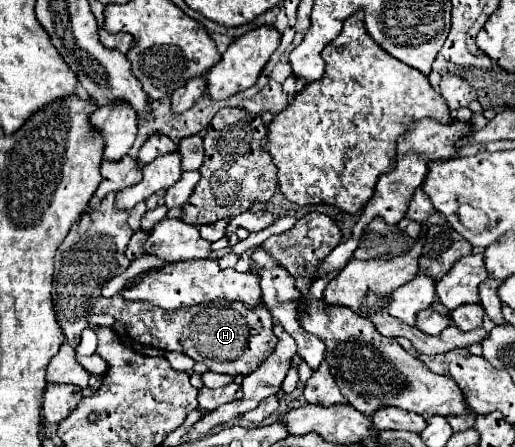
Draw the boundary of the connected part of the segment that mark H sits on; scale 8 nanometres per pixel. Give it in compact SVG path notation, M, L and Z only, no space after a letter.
M116 294L112 298L100 296L92 312L112 314L116 322L124 324L128 338L132 338L134 342L166 352L184 352L192 360L206 364L212 372L218 372L218 360L224 362L224 358L244 358L250 372L268 356L266 352L272 352L272 344L268 344L268 340L276 340L272 332L272 314L268 312L264 302L260 302L256 308L244 308L236 302L212 302L168 312L148 302L128 302L120 294Z

